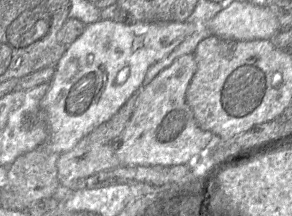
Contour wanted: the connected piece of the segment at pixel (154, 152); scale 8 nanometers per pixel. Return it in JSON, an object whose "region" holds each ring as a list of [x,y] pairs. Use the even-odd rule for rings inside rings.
{"region":[[[194,54],[177,58],[138,92],[135,109],[115,144],[120,166],[180,165],[200,153],[213,139],[213,133],[201,129],[186,101],[187,88],[197,71]]]}

